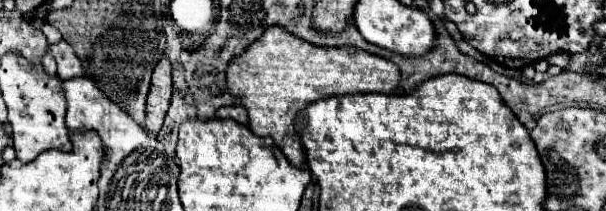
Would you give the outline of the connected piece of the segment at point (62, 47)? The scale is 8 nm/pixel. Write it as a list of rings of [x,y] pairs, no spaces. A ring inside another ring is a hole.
[[[58,40],[56,44],[50,46],[50,52],[58,64],[58,76],[60,78],[74,78],[74,76],[84,76],[84,70],[72,50],[72,46],[66,40]]]

